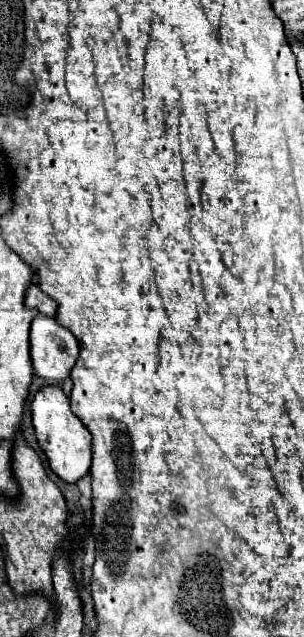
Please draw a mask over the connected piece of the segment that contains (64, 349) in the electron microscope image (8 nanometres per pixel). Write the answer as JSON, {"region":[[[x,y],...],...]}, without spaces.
{"region":[[[37,315],[31,323],[29,339],[35,375],[49,383],[67,379],[79,357],[79,343],[71,331],[59,325],[53,317]]]}

